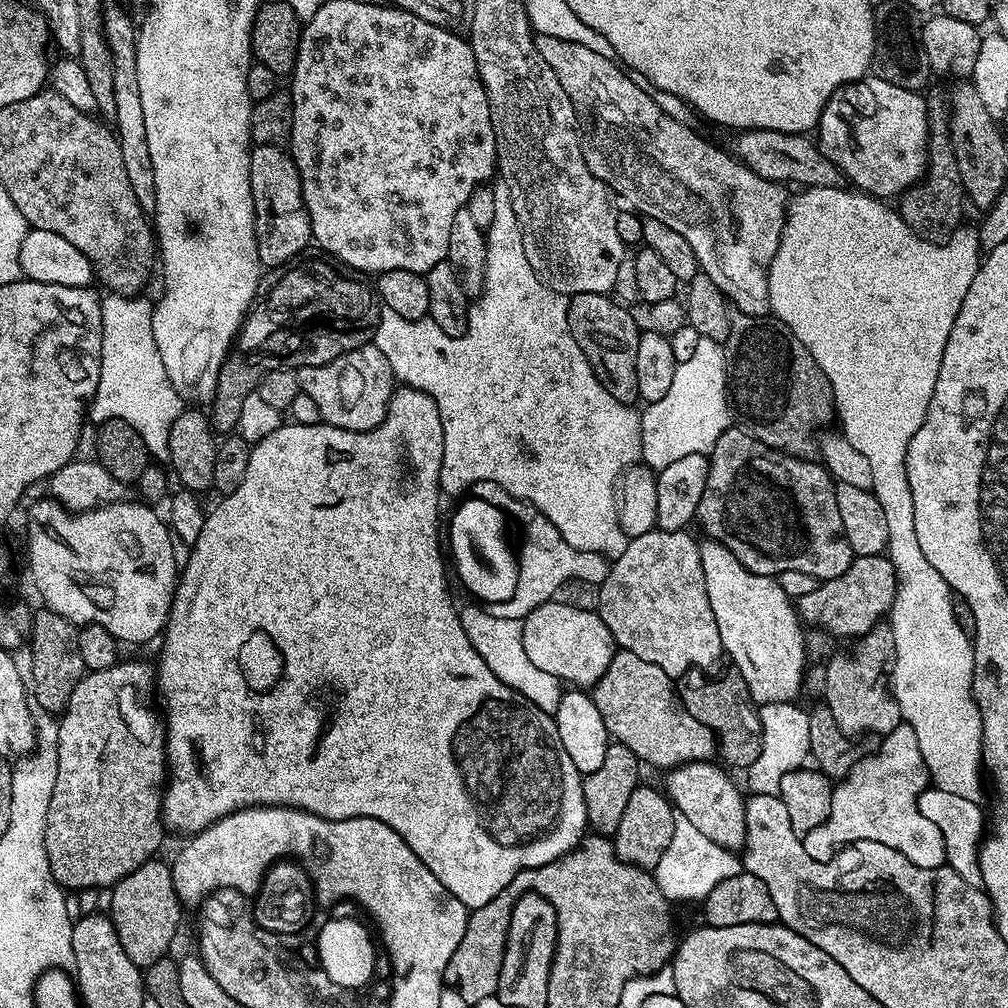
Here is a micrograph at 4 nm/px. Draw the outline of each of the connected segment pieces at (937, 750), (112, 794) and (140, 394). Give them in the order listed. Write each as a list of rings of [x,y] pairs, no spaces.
[[[804,188],[797,196],[793,195],[788,201],[784,217],[784,229],[778,250],[768,267],[768,306],[774,313],[775,319],[789,328],[810,350],[814,362],[826,374],[832,387],[832,399],[835,411],[838,413],[838,424],[842,435],[848,439],[854,450],[866,454],[866,462],[870,462],[871,491],[876,493],[878,502],[882,502],[882,511],[886,513],[886,534],[888,547],[886,555],[896,571],[896,597],[892,603],[890,613],[890,627],[894,634],[894,650],[896,661],[892,663],[892,693],[896,695],[896,704],[900,708],[903,723],[909,724],[918,738],[918,750],[922,750],[922,758],[928,767],[931,783],[937,788],[948,791],[950,794],[959,794],[962,798],[979,801],[980,772],[982,776],[982,761],[984,758],[984,735],[982,734],[982,718],[972,697],[972,671],[974,670],[973,641],[964,633],[962,625],[956,621],[956,608],[952,605],[954,593],[948,587],[946,578],[926,562],[926,554],[922,554],[922,546],[918,546],[918,534],[914,530],[914,498],[910,498],[910,486],[906,478],[906,450],[910,446],[910,438],[918,434],[918,426],[926,418],[926,410],[930,406],[930,398],[934,394],[934,382],[938,382],[938,370],[942,366],[942,350],[946,350],[946,338],[950,338],[950,330],[954,326],[954,318],[958,318],[958,310],[962,310],[962,302],[966,298],[966,290],[970,290],[970,282],[974,282],[976,272],[982,263],[982,249],[980,247],[980,233],[975,227],[961,226],[947,242],[924,240],[900,217],[895,207],[887,208],[883,199],[869,196],[860,190],[839,188]]]
[[[121,659],[114,666],[106,670],[88,672],[74,686],[74,694],[70,694],[70,702],[64,707],[58,723],[58,746],[56,747],[56,781],[54,782],[54,794],[50,794],[50,806],[46,814],[46,854],[50,858],[50,870],[54,878],[60,883],[61,888],[104,888],[111,889],[126,874],[134,874],[138,866],[142,866],[147,860],[153,859],[164,840],[166,825],[162,819],[162,789],[166,783],[166,757],[164,754],[164,737],[166,735],[161,717],[156,717],[152,704],[148,701],[148,695],[157,687],[156,673],[153,665],[143,664],[140,660]]]
[[[108,294],[101,299],[102,310],[102,362],[98,390],[92,396],[86,413],[93,425],[99,426],[107,420],[130,422],[138,434],[156,432],[156,420],[166,422],[168,416],[178,418],[178,414],[162,414],[164,406],[182,404],[162,366],[162,354],[158,354],[158,342],[154,342],[152,325],[153,305],[140,300],[139,295],[118,296]]]

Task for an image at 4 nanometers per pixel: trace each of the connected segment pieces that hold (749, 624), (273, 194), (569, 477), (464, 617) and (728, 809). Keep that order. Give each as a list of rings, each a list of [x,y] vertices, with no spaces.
[[[705,539],[700,544],[702,573],[705,574],[706,593],[713,607],[714,619],[721,635],[721,646],[727,659],[732,659],[735,671],[742,674],[752,695],[752,703],[787,704],[797,699],[804,684],[804,634],[802,621],[797,613],[794,600],[782,590],[776,578],[754,574],[726,550],[717,540]]]
[[[256,144],[250,152],[250,194],[254,198],[258,258],[265,269],[294,259],[313,243],[310,214],[302,198],[296,162],[281,146]]]
[[[497,179],[491,185],[494,194],[494,220],[486,231],[486,270],[484,282],[480,285],[478,295],[471,301],[468,310],[468,329],[461,336],[446,334],[437,326],[431,318],[423,320],[407,320],[394,310],[386,307],[380,309],[380,320],[376,324],[374,343],[382,354],[386,354],[386,362],[390,362],[393,377],[401,385],[409,388],[417,388],[427,392],[430,398],[438,406],[438,414],[442,418],[442,470],[440,471],[440,486],[445,493],[459,497],[467,493],[472,485],[478,482],[494,482],[502,486],[514,498],[526,500],[533,504],[544,515],[545,521],[555,531],[583,552],[597,552],[609,558],[615,558],[626,550],[629,541],[622,526],[618,514],[618,481],[625,469],[635,465],[642,457],[642,422],[641,413],[630,404],[618,402],[616,398],[604,386],[598,383],[593,374],[586,354],[578,346],[574,334],[570,330],[568,321],[569,297],[563,292],[556,292],[553,288],[540,279],[538,273],[530,266],[530,258],[526,258],[526,250],[522,246],[522,234],[518,226],[518,218],[514,214],[514,206],[510,202],[510,190],[506,182]]]
[[[472,606],[476,608],[459,609],[460,621],[462,622],[462,630],[466,630],[466,638],[470,638],[470,642],[474,646],[474,650],[478,650],[478,654],[486,662],[486,666],[490,666],[490,670],[501,682],[506,686],[510,686],[518,694],[522,694],[540,712],[554,714],[558,710],[559,700],[562,695],[562,681],[545,671],[538,670],[537,667],[530,662],[525,647],[522,646],[522,630],[521,621],[511,620],[510,618],[498,618],[494,614],[490,614],[483,607]]]
[[[716,762],[681,764],[667,773],[666,794],[675,811],[685,816],[698,830],[702,830],[710,842],[718,842],[718,846],[729,850],[740,850],[746,842],[746,796],[742,788],[740,793],[739,786],[727,774]]]

